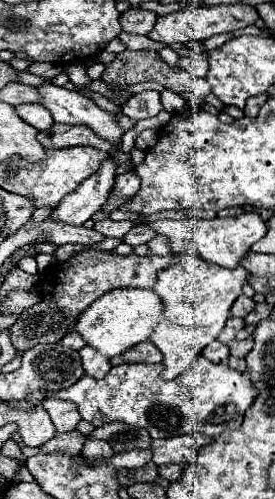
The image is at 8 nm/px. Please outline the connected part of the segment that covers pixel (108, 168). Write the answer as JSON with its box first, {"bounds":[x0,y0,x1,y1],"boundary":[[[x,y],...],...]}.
{"bounds":[53,156,117,226],"boundary":[[[107,156],[105,162],[101,162],[101,168],[97,174],[89,176],[77,190],[69,196],[65,196],[59,204],[59,208],[53,210],[53,218],[59,222],[69,222],[75,226],[83,226],[105,202],[115,182],[115,170],[117,162]]]}

